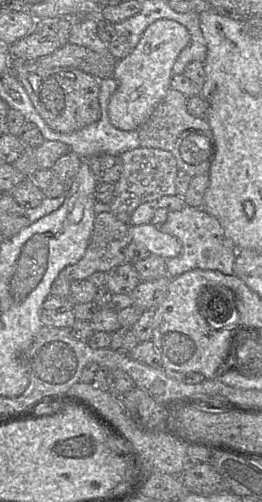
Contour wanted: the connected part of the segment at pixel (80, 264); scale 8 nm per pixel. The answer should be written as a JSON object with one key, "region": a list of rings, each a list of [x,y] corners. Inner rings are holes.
{"region":[[[111,212],[95,216],[92,235],[84,256],[74,265],[67,266],[57,278],[68,281],[88,279],[95,272],[109,272],[114,267],[128,263],[126,247],[132,241],[130,226],[118,220]]]}

